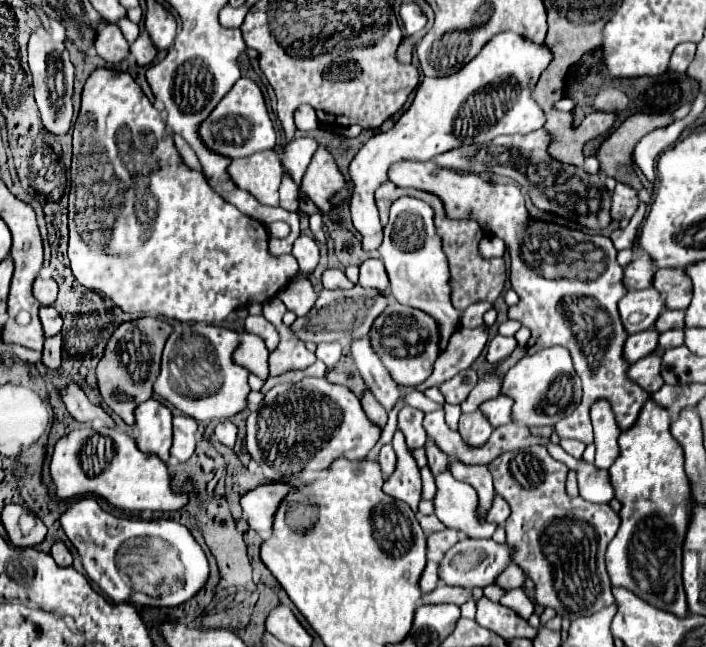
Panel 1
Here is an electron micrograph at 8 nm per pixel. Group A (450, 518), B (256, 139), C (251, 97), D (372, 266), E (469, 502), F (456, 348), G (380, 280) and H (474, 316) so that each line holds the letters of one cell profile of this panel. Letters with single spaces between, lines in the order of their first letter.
A E
B C
D G
F
H

